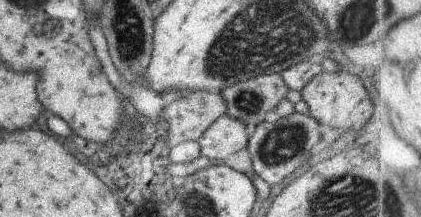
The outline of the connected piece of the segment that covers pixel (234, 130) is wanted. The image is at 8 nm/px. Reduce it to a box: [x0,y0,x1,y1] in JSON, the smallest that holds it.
[197,115,247,161]

